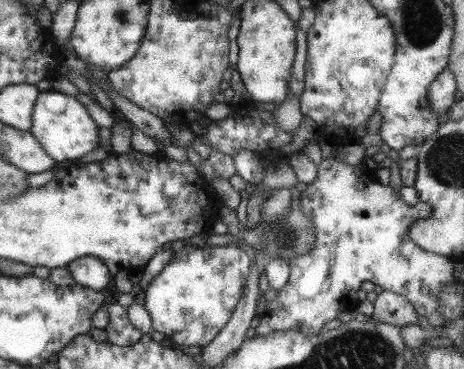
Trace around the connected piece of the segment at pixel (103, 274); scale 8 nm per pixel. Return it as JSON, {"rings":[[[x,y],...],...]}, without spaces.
{"rings":[[[95,256],[77,259],[68,264],[67,268],[79,285],[89,287],[93,291],[102,291],[111,282],[112,273],[109,271],[107,263]]]}

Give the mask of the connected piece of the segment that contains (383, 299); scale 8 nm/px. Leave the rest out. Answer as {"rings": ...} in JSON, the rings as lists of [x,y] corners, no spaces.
{"rings":[[[382,290],[372,295],[373,312],[370,317],[383,323],[397,325],[401,328],[407,324],[417,324],[417,314],[411,303],[403,296]]]}

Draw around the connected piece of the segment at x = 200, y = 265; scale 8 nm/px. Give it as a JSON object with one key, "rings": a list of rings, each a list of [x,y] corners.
{"rings":[[[235,244],[210,248],[185,245],[175,253],[167,265],[145,288],[144,309],[149,313],[152,331],[161,332],[172,344],[180,346],[205,347],[229,322],[235,304],[243,296],[243,282],[249,272],[249,256]]]}

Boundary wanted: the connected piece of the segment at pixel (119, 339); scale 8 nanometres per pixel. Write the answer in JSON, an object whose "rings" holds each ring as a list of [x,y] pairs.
{"rings":[[[111,303],[103,306],[109,310],[110,324],[105,329],[108,336],[108,341],[118,346],[132,346],[138,342],[142,335],[139,329],[135,329],[133,322],[129,318],[128,307],[121,304]]]}

